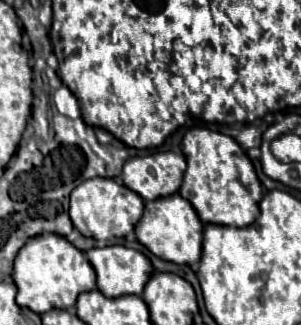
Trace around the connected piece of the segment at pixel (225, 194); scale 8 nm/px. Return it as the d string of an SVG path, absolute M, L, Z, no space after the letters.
M193 128L183 138L183 156L187 160L187 170L179 194L193 204L203 224L241 228L257 220L263 186L249 156L233 138L207 128Z

